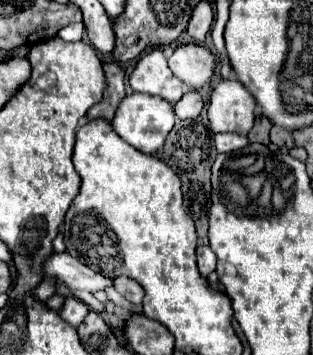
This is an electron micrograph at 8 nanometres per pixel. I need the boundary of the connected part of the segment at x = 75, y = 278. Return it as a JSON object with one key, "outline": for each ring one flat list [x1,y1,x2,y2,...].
{"outline":[[68,252,64,254,52,254,48,262,44,264,46,278,56,276,62,280,70,290,86,290,86,292,98,292,112,286,112,280,94,272]]}

